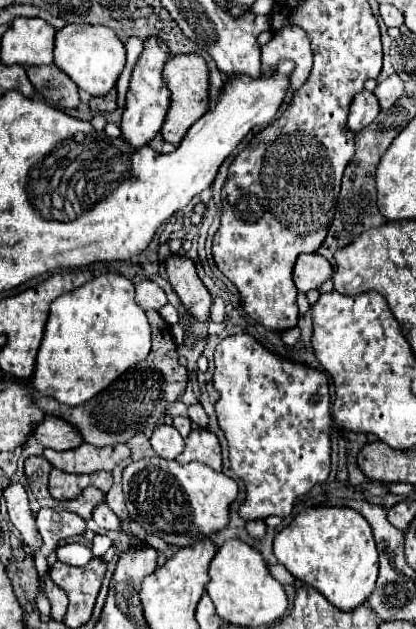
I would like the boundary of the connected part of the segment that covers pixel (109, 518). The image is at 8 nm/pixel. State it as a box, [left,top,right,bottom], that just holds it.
[92,504,120,530]

